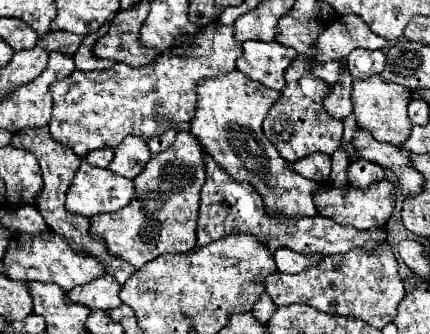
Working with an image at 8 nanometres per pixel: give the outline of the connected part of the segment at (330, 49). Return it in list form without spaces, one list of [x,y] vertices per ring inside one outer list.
[[[341,17],[331,23],[317,41],[317,55],[313,57],[317,63],[339,61],[347,57],[355,47],[363,49],[385,49],[387,41],[379,35],[373,35],[369,27],[357,17]]]

